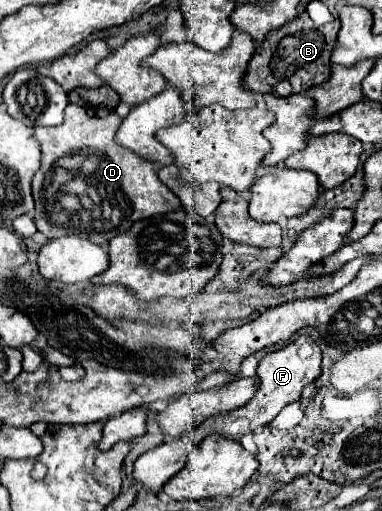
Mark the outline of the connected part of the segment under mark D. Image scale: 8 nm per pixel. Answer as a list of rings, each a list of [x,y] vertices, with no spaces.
[[[68,105],[62,125],[34,129],[34,135],[42,147],[42,165],[32,179],[32,193],[36,201],[34,221],[38,231],[48,239],[76,235],[98,245],[106,245],[112,237],[132,227],[134,221],[174,211],[180,205],[180,199],[158,179],[156,165],[152,161],[114,141],[120,121],[122,119],[114,111],[108,117],[96,119],[86,113],[85,107]]]

